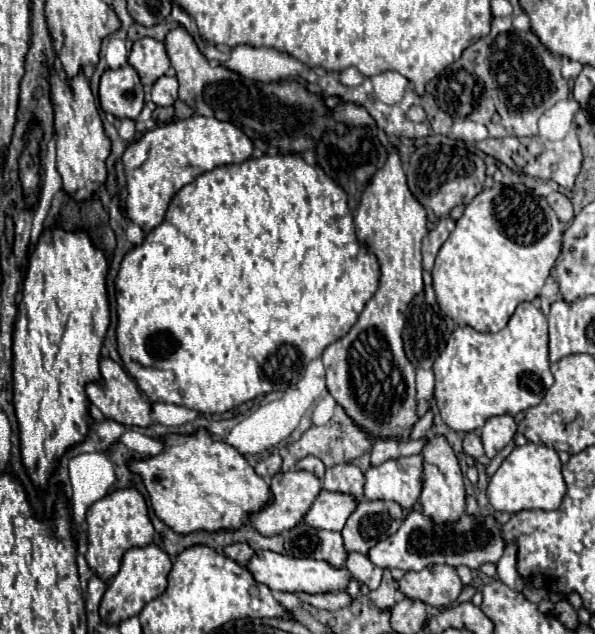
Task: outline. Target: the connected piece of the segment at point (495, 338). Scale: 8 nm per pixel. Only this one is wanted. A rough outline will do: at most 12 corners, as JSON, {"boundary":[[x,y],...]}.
{"boundary":[[548,322],[456,328],[434,362],[442,420],[472,432],[554,384]]}

